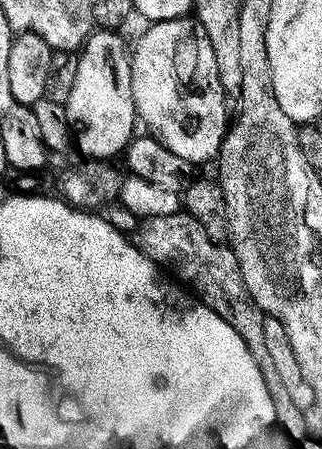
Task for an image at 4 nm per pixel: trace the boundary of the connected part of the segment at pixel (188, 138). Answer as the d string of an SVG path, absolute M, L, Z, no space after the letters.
M187 18L185 20L173 20L172 22L160 22L159 24L151 24L145 29L147 32L138 40L138 48L132 52L132 94L136 102L136 110L138 111L139 121L150 127L149 135L153 139L158 140L167 148L172 150L172 154L184 158L190 164L201 166L215 159L222 150L222 143L226 141L228 131L228 120L226 124L226 104L228 105L228 97L226 91L222 89L220 82L220 70L216 70L216 53L212 51L212 42L208 42L208 34L204 34L204 26L200 26L197 18Z

